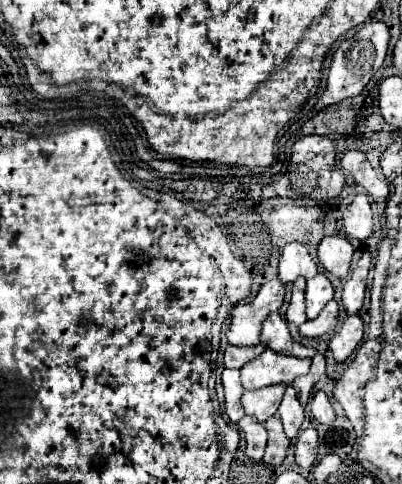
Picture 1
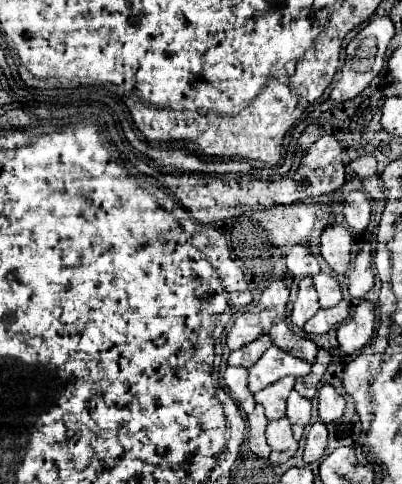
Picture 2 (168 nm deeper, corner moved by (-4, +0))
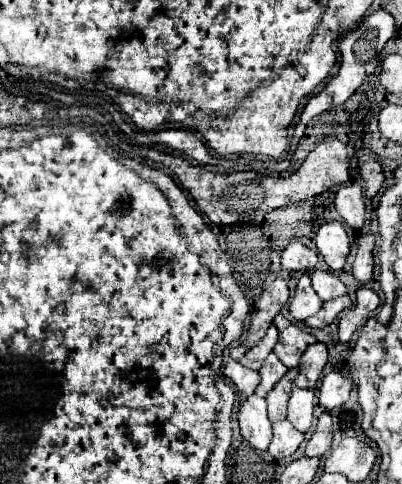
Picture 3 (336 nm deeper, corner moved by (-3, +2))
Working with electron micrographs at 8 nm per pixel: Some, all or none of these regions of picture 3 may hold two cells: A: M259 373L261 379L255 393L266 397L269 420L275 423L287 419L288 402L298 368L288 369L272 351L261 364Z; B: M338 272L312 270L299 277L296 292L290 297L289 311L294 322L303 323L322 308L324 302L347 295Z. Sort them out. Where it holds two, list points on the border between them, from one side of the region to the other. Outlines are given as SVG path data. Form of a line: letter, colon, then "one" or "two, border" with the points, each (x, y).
A: two, border (289, 369), (269, 390), (266, 396)
B: two, border (309, 273), (311, 286), (315, 293), (324, 301)

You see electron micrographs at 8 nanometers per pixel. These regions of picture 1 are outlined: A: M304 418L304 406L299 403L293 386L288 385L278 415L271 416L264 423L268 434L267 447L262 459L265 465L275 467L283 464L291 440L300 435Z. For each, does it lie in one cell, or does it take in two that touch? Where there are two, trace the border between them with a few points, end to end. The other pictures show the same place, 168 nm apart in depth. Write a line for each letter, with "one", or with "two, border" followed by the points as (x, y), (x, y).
A: two, border (277, 415), (280, 417), (284, 433), (291, 439)

